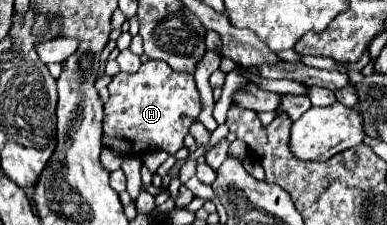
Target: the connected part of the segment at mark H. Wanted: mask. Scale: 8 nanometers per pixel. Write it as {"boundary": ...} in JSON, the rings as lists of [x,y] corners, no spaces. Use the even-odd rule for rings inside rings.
{"boundary":[[[148,59],[142,63],[142,67],[136,73],[116,73],[108,85],[108,91],[110,91],[110,99],[104,105],[106,117],[104,117],[102,143],[124,155],[144,153],[150,149],[162,149],[162,151],[168,151],[170,155],[174,155],[182,147],[182,141],[188,133],[192,119],[196,119],[202,109],[200,93],[194,83],[194,77],[188,73],[178,73],[178,71],[170,69],[170,65],[164,61]]]}

